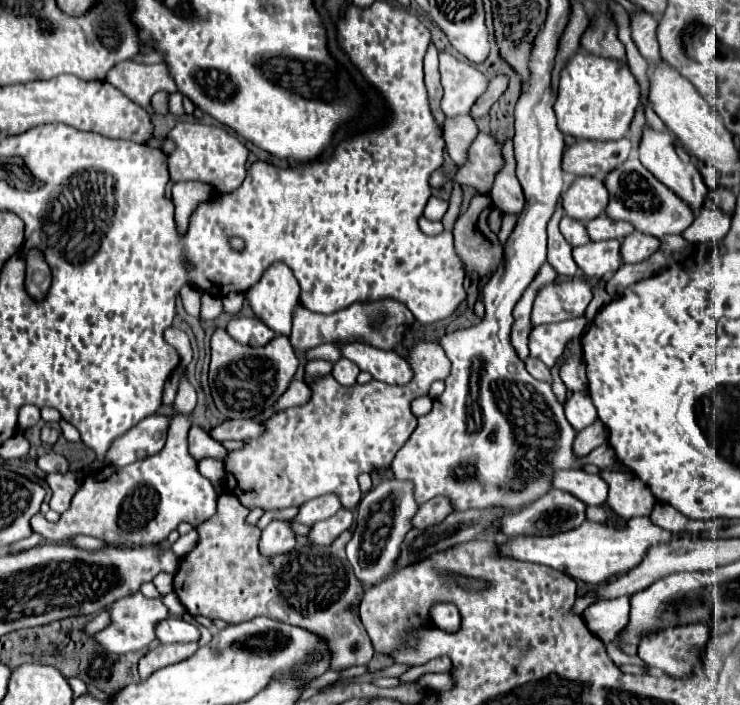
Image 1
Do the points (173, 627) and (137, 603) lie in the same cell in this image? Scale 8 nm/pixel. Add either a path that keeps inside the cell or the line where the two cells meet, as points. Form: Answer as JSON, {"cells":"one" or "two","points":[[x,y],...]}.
{"cells":"two","points":[[157,642],[158,624],[160,624],[162,620],[167,620],[169,617],[171,617]]}

